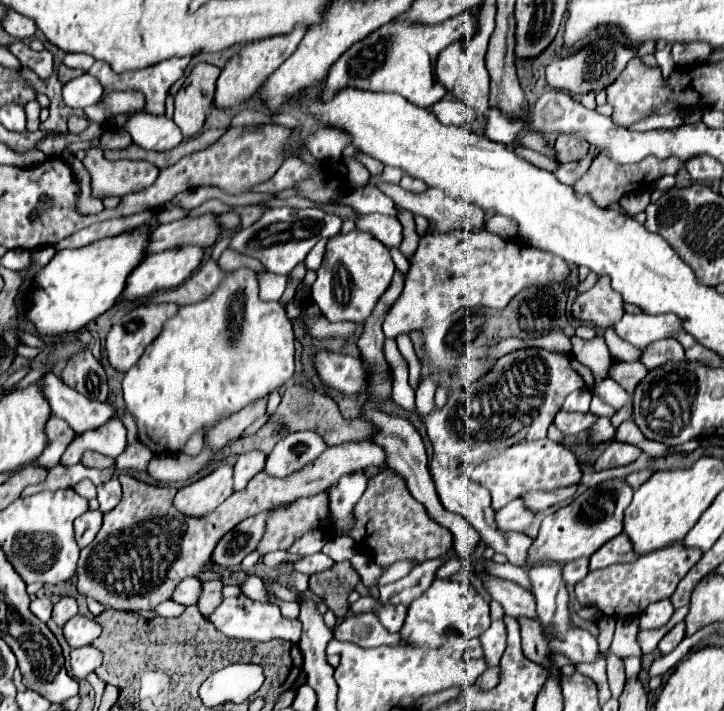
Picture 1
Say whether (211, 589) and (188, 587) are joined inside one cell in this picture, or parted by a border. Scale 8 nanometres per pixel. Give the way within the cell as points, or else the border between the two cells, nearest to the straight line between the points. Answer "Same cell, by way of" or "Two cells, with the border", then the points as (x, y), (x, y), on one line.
Two cells, with the border (197, 605), (197, 598), (201, 593), (201, 582)

